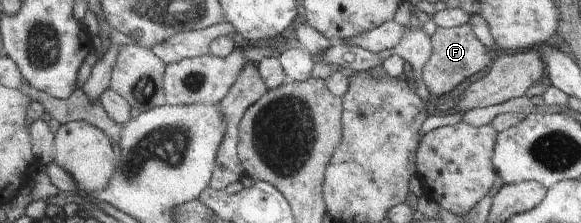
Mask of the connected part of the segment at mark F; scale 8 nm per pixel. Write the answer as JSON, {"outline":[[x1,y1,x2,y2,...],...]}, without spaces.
{"outline":[[468,23,452,28,436,27,429,39,431,55,422,67,422,80,434,99,443,93,449,93,469,75,492,67,493,59,489,55,489,50,473,35]]}

